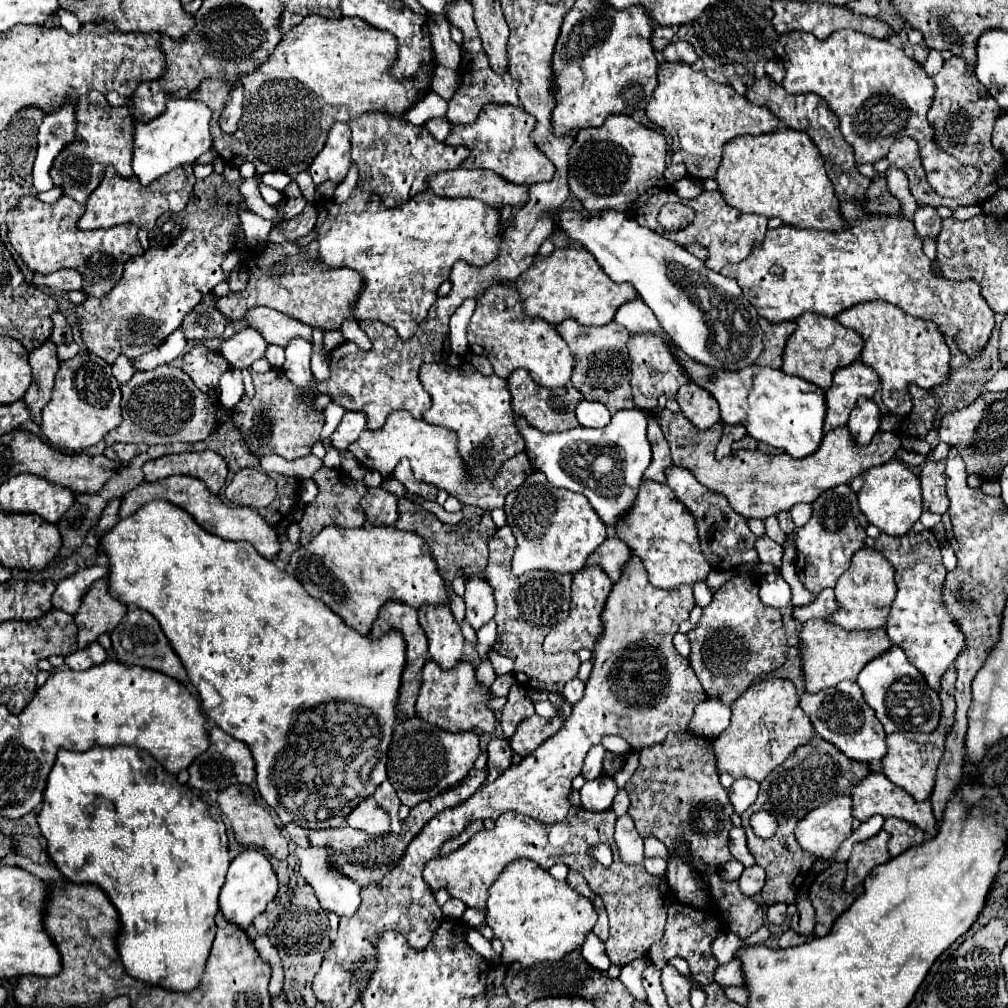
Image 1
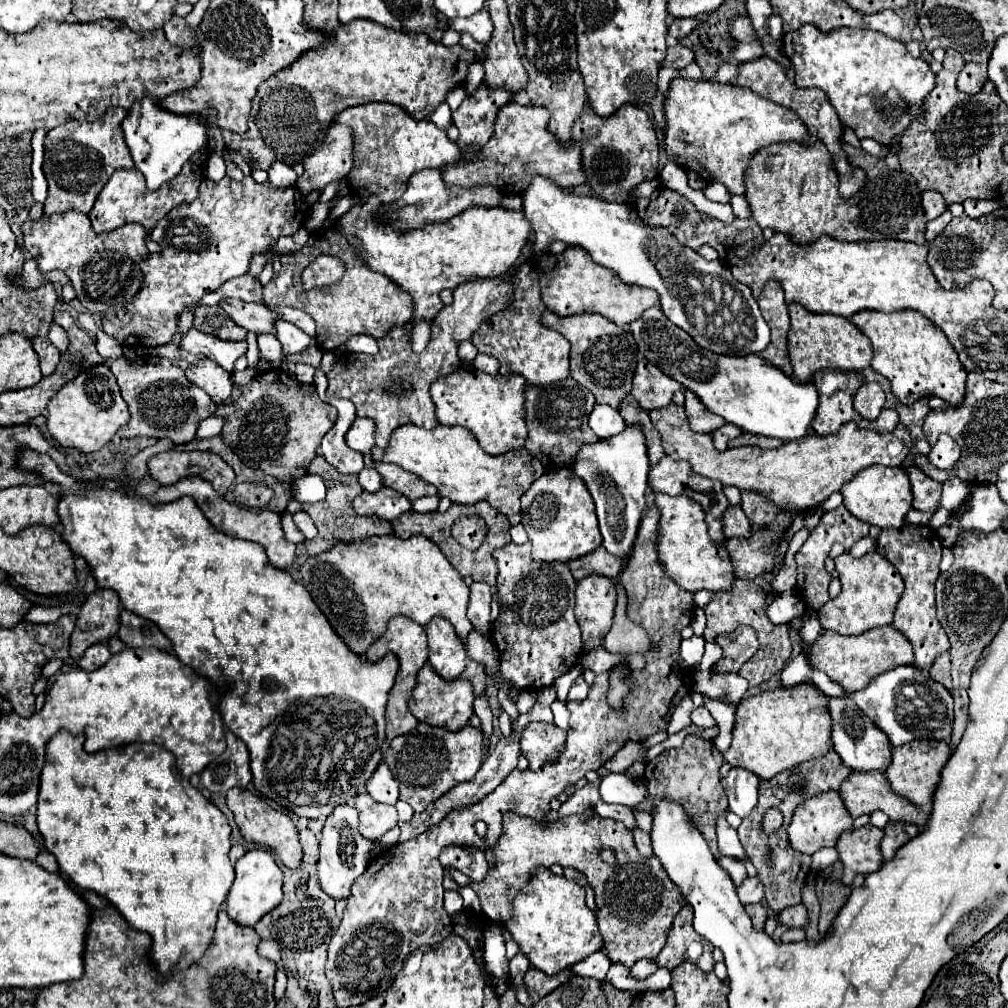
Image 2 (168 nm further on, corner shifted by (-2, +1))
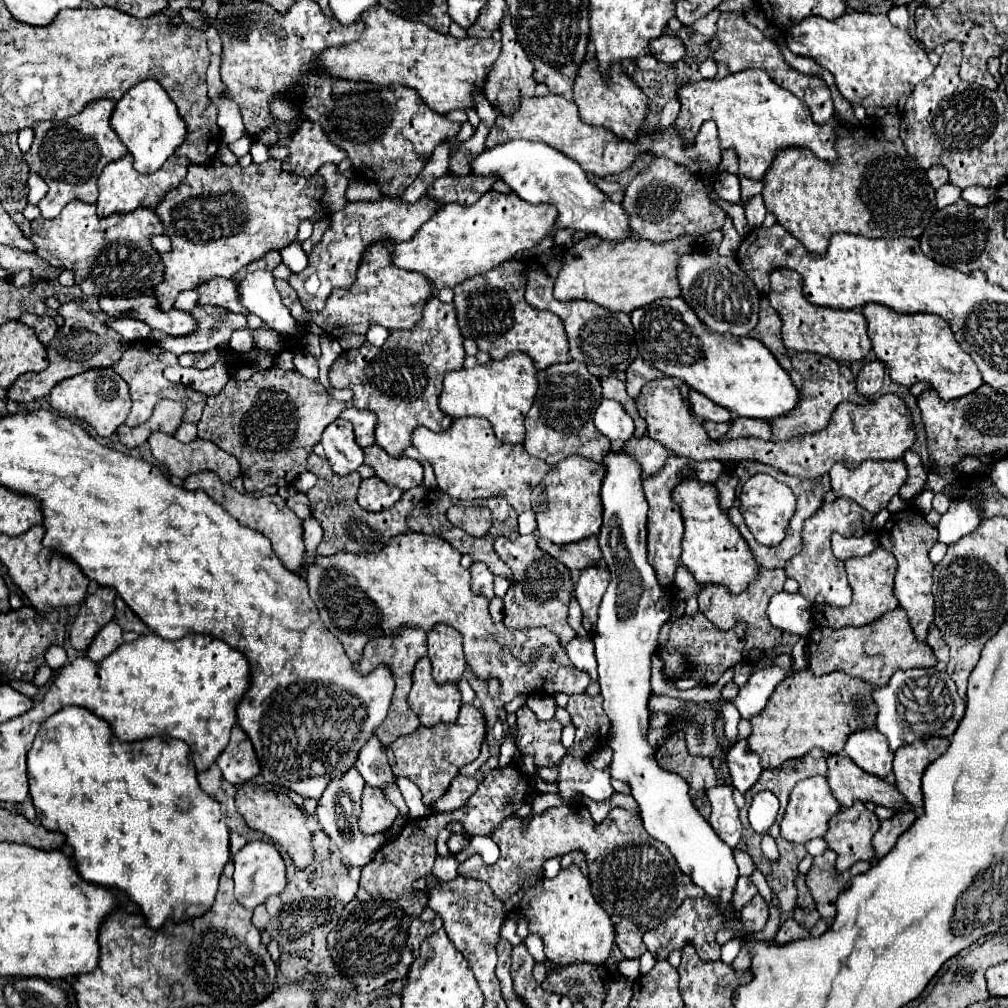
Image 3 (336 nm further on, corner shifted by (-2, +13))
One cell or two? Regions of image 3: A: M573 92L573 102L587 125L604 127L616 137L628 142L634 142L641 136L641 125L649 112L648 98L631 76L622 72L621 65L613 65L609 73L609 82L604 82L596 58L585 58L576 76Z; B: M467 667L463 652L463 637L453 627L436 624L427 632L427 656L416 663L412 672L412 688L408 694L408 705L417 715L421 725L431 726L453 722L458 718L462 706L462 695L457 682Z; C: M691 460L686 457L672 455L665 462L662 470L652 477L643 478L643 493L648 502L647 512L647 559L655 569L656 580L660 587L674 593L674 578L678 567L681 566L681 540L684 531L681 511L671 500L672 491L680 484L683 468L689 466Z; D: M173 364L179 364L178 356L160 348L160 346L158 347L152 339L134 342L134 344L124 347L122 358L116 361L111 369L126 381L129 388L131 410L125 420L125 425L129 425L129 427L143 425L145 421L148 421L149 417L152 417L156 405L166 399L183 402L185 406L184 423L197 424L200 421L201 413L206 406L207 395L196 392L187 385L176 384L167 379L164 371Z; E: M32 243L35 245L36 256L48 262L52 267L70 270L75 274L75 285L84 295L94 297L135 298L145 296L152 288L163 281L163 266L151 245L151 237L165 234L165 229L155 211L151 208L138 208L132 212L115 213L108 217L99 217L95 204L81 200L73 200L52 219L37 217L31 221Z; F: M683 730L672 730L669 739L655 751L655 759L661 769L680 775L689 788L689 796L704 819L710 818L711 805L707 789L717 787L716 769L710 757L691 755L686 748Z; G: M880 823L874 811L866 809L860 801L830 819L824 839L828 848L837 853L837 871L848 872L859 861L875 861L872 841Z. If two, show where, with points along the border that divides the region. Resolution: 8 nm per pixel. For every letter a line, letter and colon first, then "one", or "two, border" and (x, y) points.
A: one
B: two, border (427, 656), (431, 664), (431, 674), (438, 682), (451, 681), (456, 683)
C: one
D: one
E: one
F: one
G: one

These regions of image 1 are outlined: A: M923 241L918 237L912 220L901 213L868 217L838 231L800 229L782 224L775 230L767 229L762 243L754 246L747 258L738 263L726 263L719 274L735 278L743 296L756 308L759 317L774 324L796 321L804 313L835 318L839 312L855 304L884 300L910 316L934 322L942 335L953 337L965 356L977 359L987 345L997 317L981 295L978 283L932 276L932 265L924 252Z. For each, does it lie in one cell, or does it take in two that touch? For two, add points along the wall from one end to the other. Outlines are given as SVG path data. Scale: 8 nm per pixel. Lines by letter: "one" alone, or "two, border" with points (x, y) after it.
A: one

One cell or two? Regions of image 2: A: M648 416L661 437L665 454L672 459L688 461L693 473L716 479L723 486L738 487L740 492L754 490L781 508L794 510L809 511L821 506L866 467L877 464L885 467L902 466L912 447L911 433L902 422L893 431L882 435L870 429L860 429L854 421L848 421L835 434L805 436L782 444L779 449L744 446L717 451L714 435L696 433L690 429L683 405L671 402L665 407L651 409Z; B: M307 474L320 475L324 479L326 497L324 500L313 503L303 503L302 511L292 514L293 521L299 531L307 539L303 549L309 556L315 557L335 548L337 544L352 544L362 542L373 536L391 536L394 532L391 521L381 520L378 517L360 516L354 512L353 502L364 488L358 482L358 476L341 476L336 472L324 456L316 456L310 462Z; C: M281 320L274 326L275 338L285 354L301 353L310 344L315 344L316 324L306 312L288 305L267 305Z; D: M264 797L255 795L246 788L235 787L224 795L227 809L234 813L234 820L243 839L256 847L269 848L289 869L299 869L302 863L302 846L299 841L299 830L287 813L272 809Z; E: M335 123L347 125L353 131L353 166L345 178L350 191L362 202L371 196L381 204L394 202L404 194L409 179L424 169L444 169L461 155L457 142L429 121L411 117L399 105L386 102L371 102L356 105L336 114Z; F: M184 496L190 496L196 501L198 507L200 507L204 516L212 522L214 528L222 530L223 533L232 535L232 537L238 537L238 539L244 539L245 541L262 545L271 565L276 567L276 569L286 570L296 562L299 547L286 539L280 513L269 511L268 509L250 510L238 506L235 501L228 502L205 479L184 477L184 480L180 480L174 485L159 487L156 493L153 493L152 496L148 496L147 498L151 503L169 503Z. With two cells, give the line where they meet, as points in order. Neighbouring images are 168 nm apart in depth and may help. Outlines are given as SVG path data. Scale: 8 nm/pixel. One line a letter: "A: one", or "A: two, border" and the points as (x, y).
A: one
B: two, border (302, 510), (313, 520), (316, 528), (315, 535), (307, 540)
C: two, border (281, 320), (287, 320), (299, 326), (314, 338)
D: one
E: one
F: one

